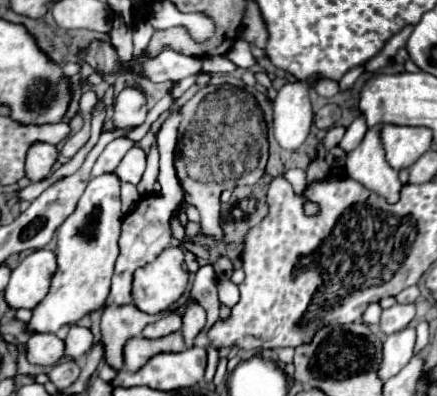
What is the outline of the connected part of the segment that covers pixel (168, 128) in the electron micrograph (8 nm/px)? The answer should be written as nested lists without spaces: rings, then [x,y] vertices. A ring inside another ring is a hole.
[[[177,106],[169,112],[167,120],[161,124],[161,128],[157,132],[157,148],[159,148],[159,156],[161,156],[157,182],[161,184],[161,190],[157,194],[143,196],[139,200],[139,204],[133,208],[133,212],[129,212],[123,218],[123,230],[121,230],[121,238],[119,238],[121,254],[115,262],[115,274],[111,280],[111,294],[109,294],[111,304],[129,304],[131,302],[133,272],[139,266],[153,262],[165,248],[171,246],[171,238],[173,238],[171,218],[175,218],[187,210],[187,202],[183,198],[183,186],[175,174],[175,148],[177,148],[179,124],[181,124],[181,108]]]

